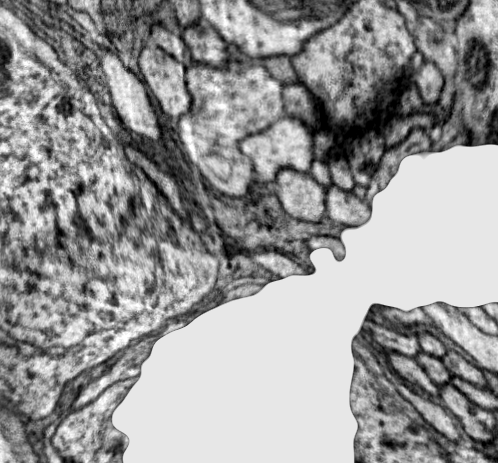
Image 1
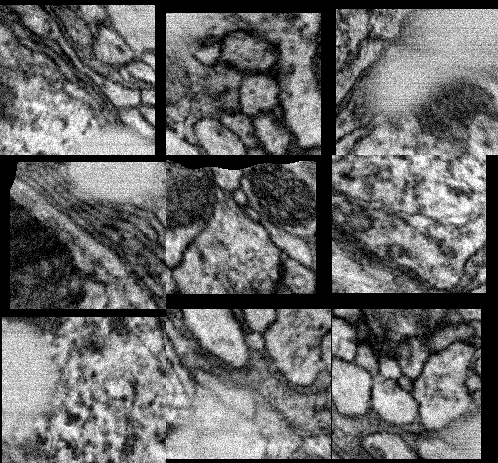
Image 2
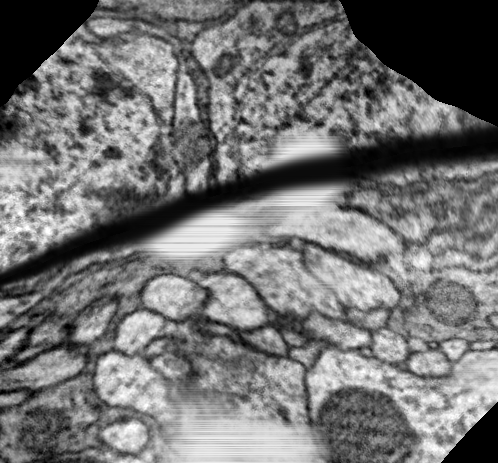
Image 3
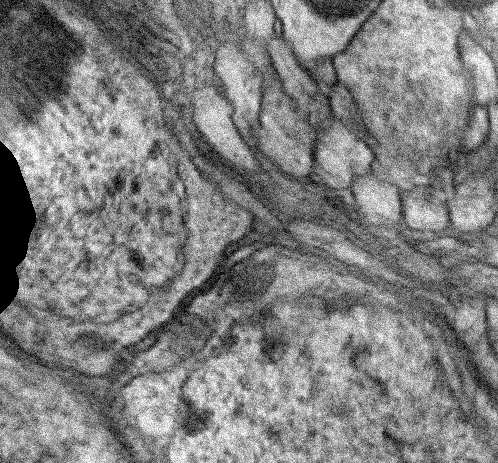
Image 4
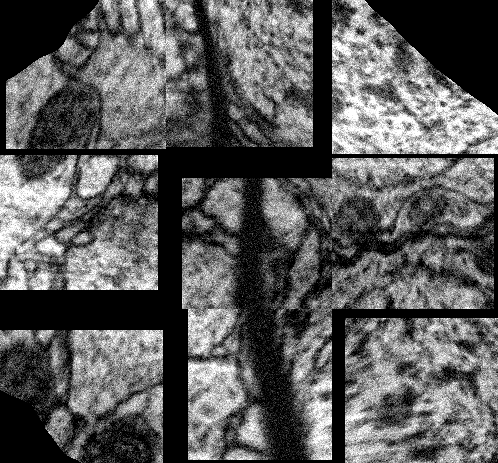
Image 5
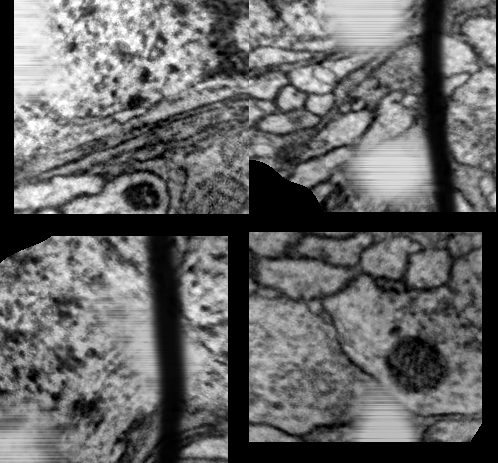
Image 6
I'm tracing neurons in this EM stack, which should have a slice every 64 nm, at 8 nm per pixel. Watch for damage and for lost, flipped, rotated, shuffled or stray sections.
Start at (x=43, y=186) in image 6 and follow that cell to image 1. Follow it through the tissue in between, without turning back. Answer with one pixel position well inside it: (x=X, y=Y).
(x=130, y=99)

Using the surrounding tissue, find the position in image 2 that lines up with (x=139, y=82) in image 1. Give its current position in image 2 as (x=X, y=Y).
(x=193, y=143)

